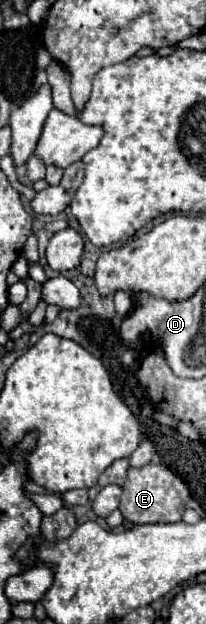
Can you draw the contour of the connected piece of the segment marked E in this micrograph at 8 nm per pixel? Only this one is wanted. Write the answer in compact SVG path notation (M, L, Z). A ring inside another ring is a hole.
M149 463L141 469L129 469L127 479L123 483L123 497L119 503L119 511L127 521L135 525L175 523L175 521L181 521L187 501L189 501L187 485L167 465Z

